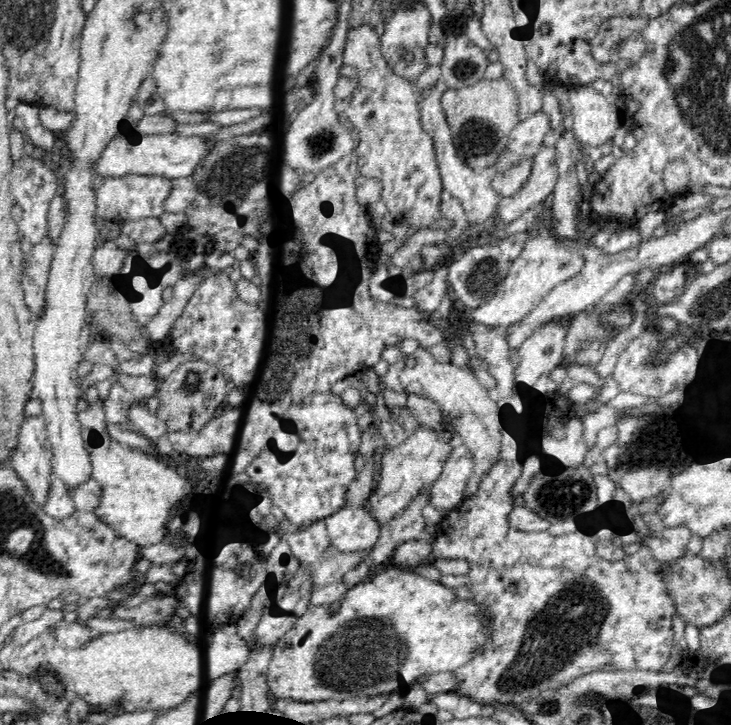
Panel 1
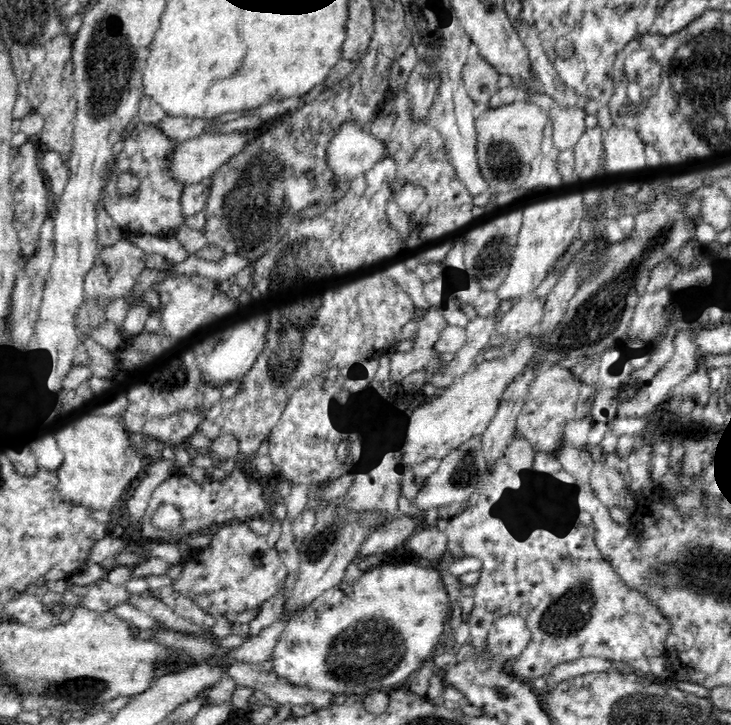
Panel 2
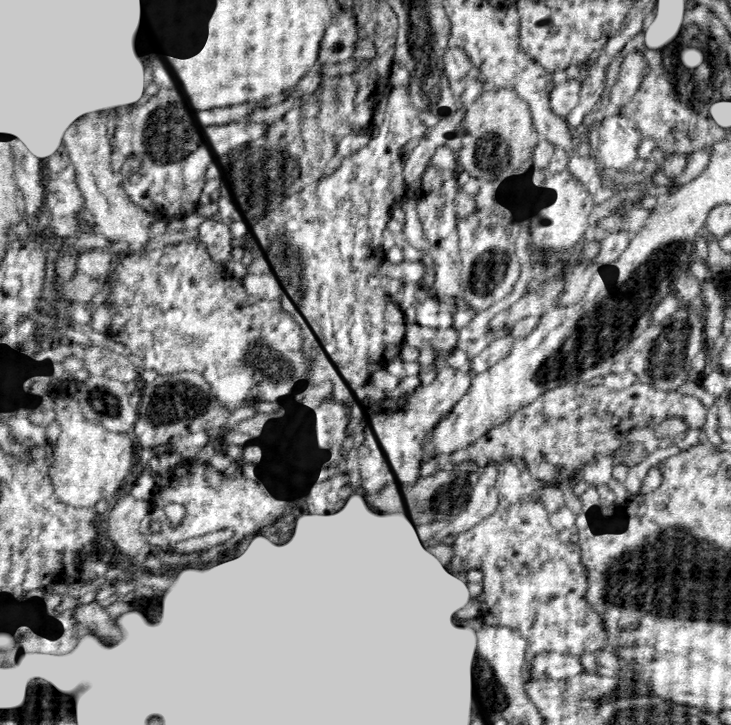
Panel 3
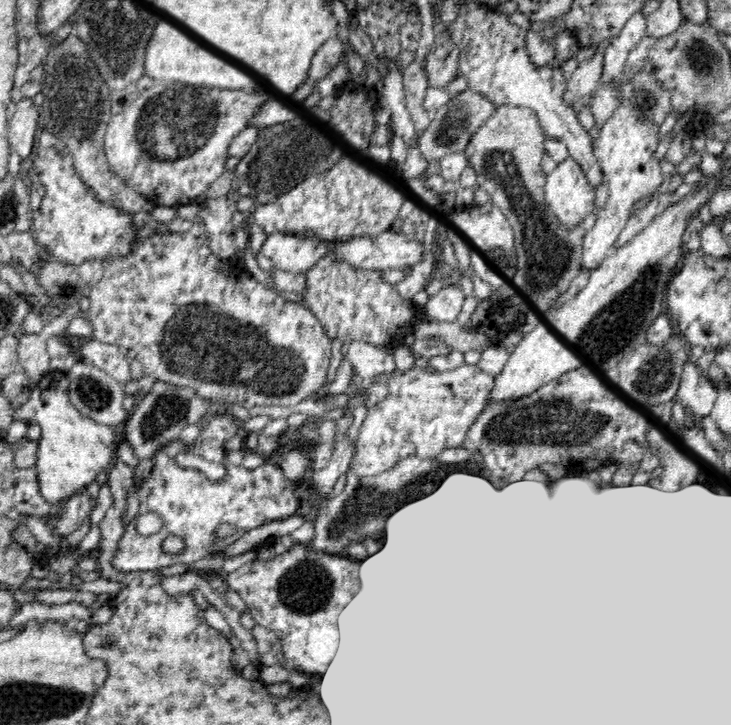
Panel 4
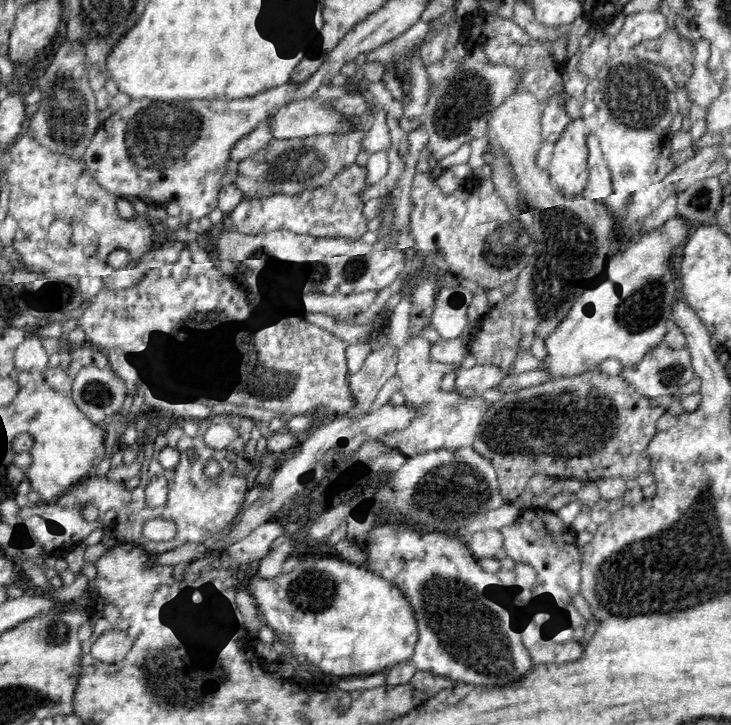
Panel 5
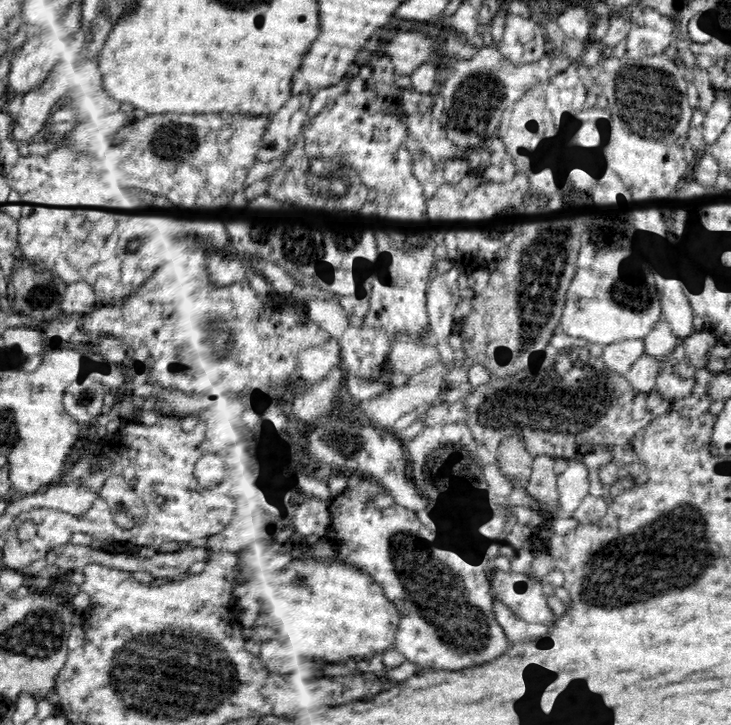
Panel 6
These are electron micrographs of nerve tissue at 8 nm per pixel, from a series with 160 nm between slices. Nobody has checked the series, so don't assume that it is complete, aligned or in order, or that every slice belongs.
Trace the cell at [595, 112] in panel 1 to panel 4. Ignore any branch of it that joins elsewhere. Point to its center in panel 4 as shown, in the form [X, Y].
[628, 142]

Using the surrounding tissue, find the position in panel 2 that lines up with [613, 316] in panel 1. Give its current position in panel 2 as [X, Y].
[612, 299]

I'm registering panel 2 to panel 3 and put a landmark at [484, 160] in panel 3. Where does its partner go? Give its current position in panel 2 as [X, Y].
[502, 175]

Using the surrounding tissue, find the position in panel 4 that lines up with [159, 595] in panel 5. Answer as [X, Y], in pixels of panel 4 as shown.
[152, 593]

